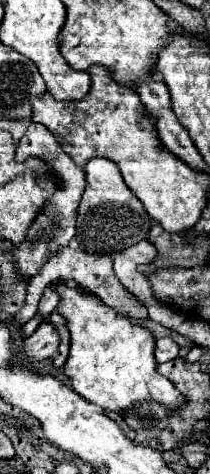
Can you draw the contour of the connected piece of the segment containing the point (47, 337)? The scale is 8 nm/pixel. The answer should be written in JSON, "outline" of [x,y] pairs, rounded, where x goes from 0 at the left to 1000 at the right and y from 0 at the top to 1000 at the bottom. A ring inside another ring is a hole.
{"outline":[[[214,675],[186,684],[186,692],[119,717],[110,743],[138,755],[138,764],[176,764],[176,759],[214,759],[243,755],[271,743],[281,730],[281,705],[271,692]]]}

